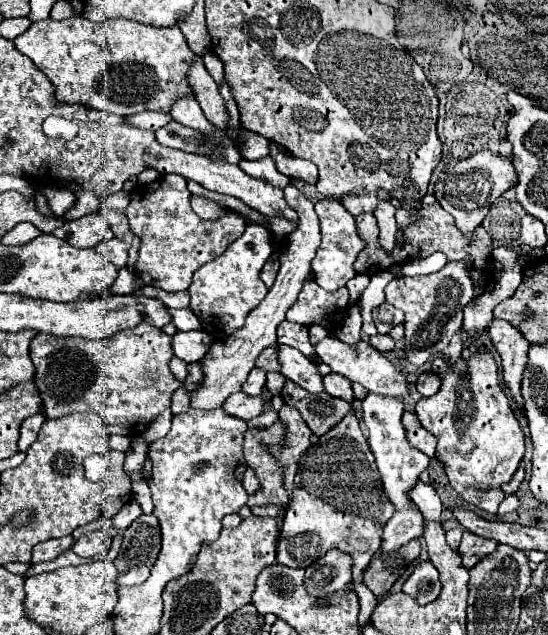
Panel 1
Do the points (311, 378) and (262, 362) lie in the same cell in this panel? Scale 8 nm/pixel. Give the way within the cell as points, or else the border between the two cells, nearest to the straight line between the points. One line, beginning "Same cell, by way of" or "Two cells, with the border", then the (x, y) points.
Two cells, with the border (275, 346), (278, 364), (280, 364), (280, 371)

